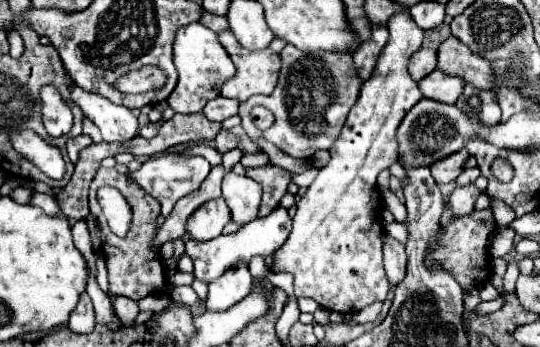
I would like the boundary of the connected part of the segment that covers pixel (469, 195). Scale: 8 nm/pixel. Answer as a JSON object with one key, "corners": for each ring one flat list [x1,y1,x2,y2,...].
{"corners":[[473,183,463,185,463,187,455,187,455,191,449,197,449,205,455,215,459,215,459,217,469,215,473,211,473,205,479,195,481,195,481,189,477,189]]}

